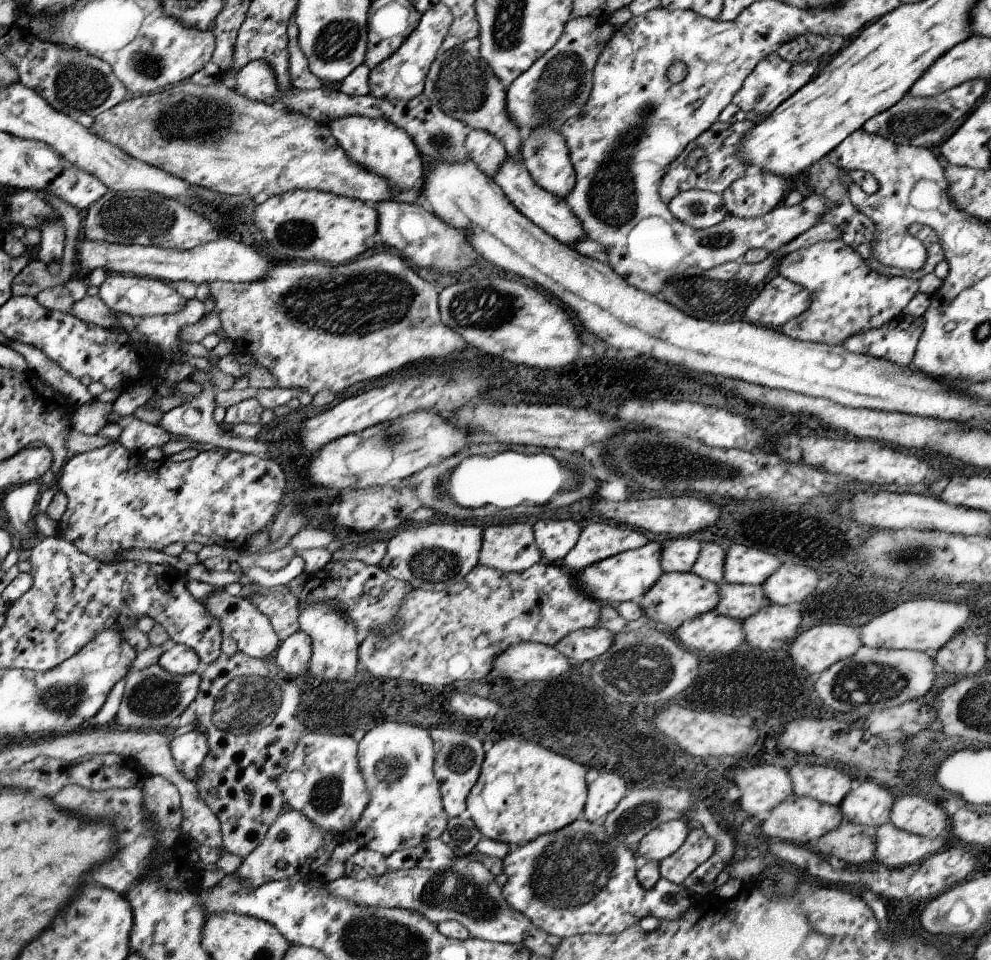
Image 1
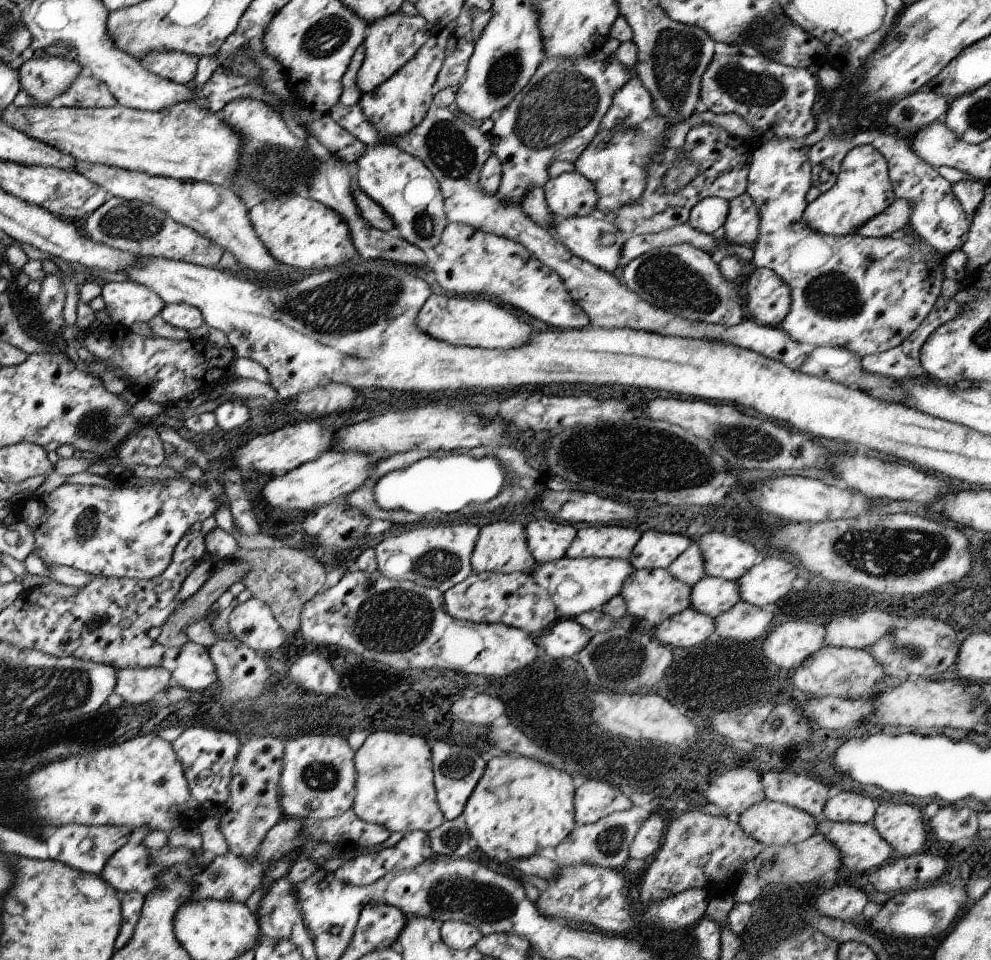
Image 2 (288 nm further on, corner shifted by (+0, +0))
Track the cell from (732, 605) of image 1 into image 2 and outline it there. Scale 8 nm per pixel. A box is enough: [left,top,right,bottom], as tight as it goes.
[689,576,739,620]

